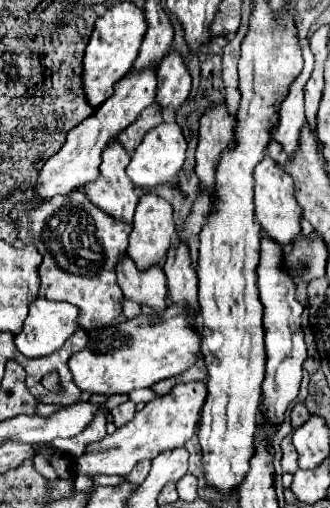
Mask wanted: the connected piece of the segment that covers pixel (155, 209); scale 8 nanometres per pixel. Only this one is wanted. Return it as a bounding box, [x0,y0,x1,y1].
[127,194,177,272]

